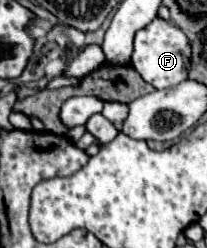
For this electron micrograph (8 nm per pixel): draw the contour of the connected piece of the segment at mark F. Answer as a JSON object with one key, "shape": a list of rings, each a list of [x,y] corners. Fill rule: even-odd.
{"shape":[[[156,17],[150,25],[138,31],[134,39],[134,53],[132,53],[132,67],[142,75],[142,79],[156,89],[166,89],[178,85],[188,79],[188,57],[190,57],[190,41],[180,27],[172,21],[164,21]]]}

